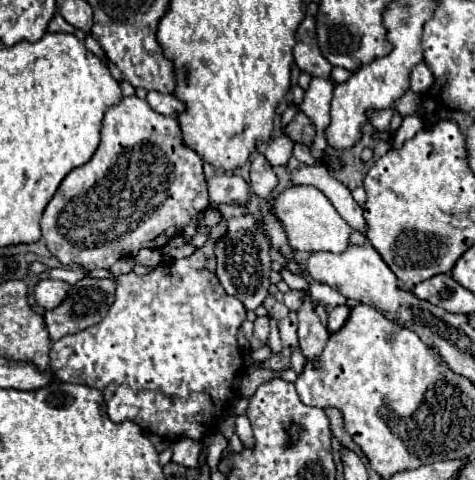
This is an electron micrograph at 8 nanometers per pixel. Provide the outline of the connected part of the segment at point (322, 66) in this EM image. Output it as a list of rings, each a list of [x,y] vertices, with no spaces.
[[[306,17],[298,31],[296,31],[296,47],[294,47],[294,59],[296,59],[296,65],[314,75],[314,77],[322,77],[322,79],[330,79],[332,75],[332,65],[320,55],[320,49],[316,45],[316,27],[314,27],[314,19],[312,17]]]

